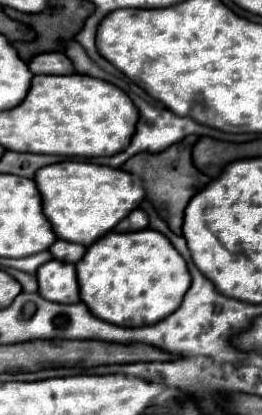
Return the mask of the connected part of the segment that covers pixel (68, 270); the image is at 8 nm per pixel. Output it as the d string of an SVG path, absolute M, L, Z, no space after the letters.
M49 260L37 270L37 280L39 294L45 300L53 300L59 304L75 304L81 300L75 264Z

